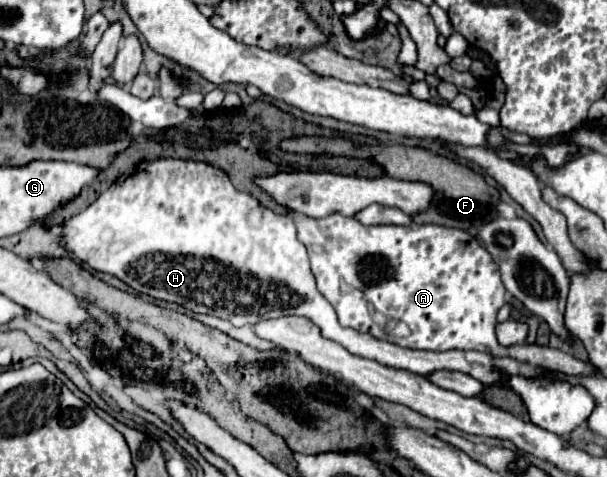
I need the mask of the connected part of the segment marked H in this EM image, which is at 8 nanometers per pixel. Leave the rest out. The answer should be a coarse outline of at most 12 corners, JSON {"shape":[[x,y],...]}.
{"shape":[[202,161],[120,175],[60,245],[134,291],[232,321],[304,315],[428,375],[494,365],[340,327],[290,215]]}

